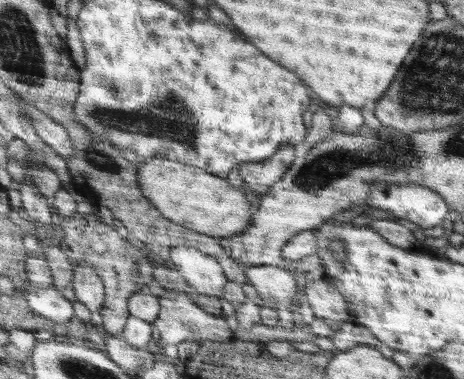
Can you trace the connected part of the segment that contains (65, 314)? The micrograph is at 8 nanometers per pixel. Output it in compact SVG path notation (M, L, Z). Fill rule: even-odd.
M28 284L26 290L26 301L38 315L52 319L56 325L67 325L69 319L74 316L72 302L62 297L56 288L40 288Z

